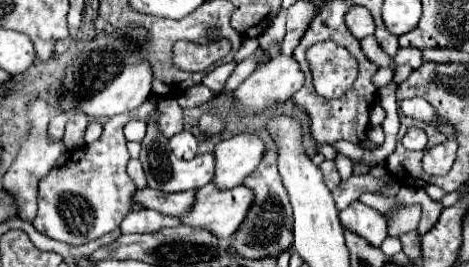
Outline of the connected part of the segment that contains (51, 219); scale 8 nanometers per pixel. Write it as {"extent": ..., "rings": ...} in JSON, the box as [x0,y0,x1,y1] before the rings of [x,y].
{"extent":[32,100,154,245],"rings":[[[146,100],[136,111],[110,117],[98,141],[78,151],[80,155],[76,155],[74,161],[66,159],[66,163],[54,167],[40,179],[38,215],[32,221],[40,233],[68,245],[82,245],[120,225],[132,207],[132,193],[136,191],[136,185],[126,173],[130,153],[126,149],[122,127],[132,118],[145,117],[153,111],[154,105]]]}

